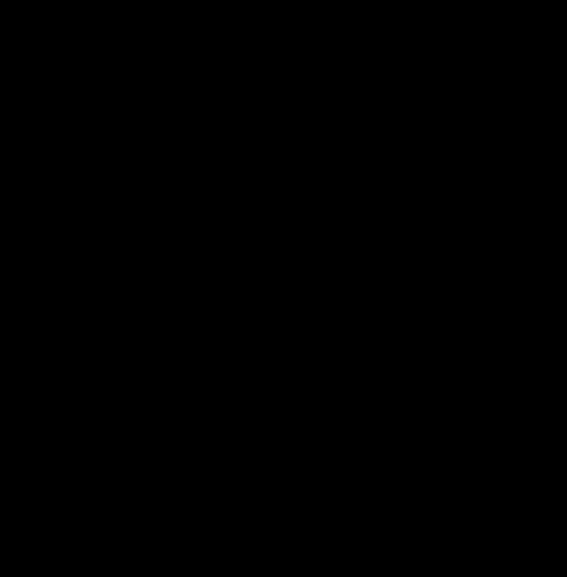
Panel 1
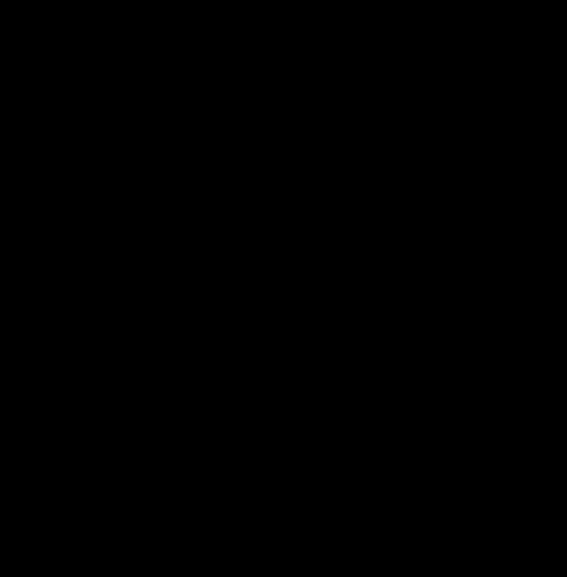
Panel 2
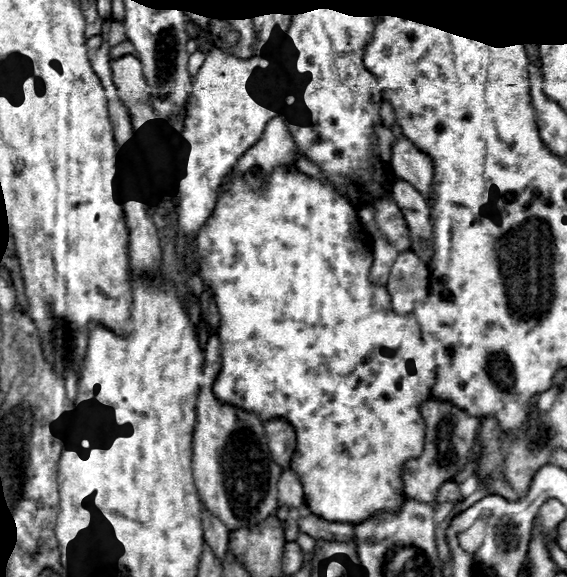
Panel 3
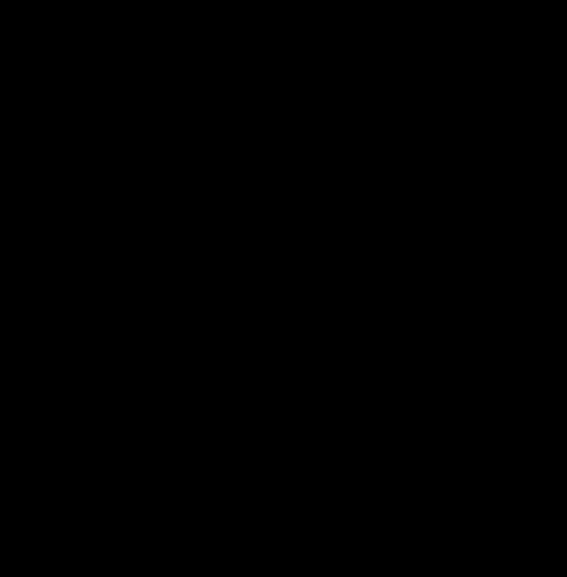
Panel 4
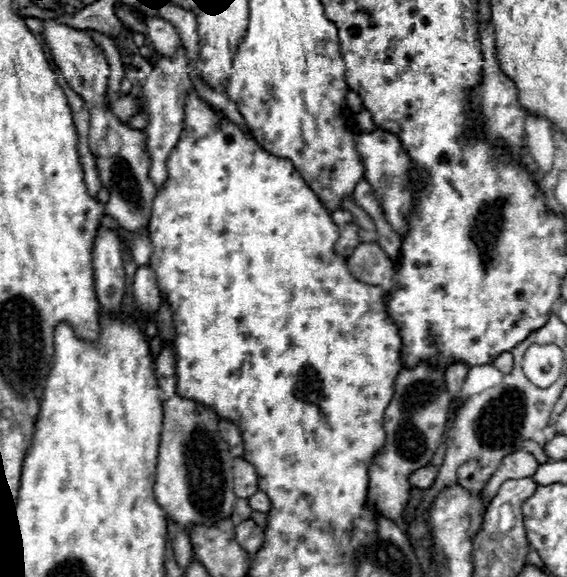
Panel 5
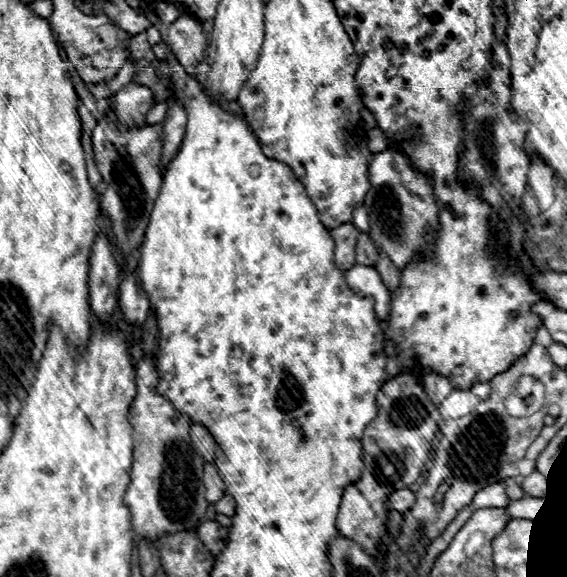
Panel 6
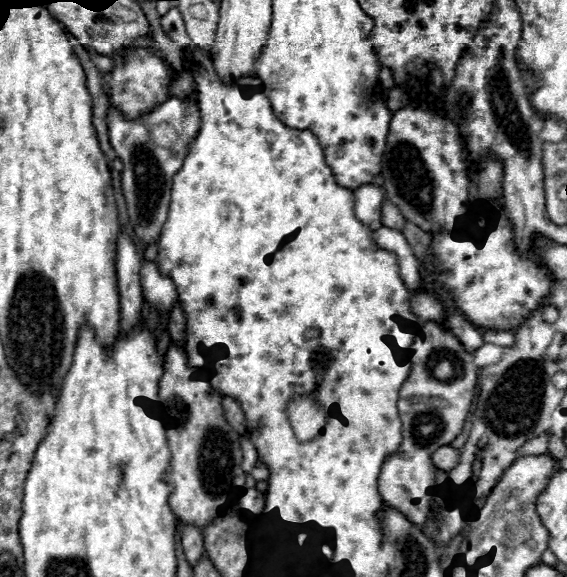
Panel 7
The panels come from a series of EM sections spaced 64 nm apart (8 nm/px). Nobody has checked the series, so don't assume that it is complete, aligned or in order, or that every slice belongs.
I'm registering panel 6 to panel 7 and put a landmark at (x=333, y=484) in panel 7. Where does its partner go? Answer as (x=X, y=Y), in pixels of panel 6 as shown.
(x=293, y=520)

